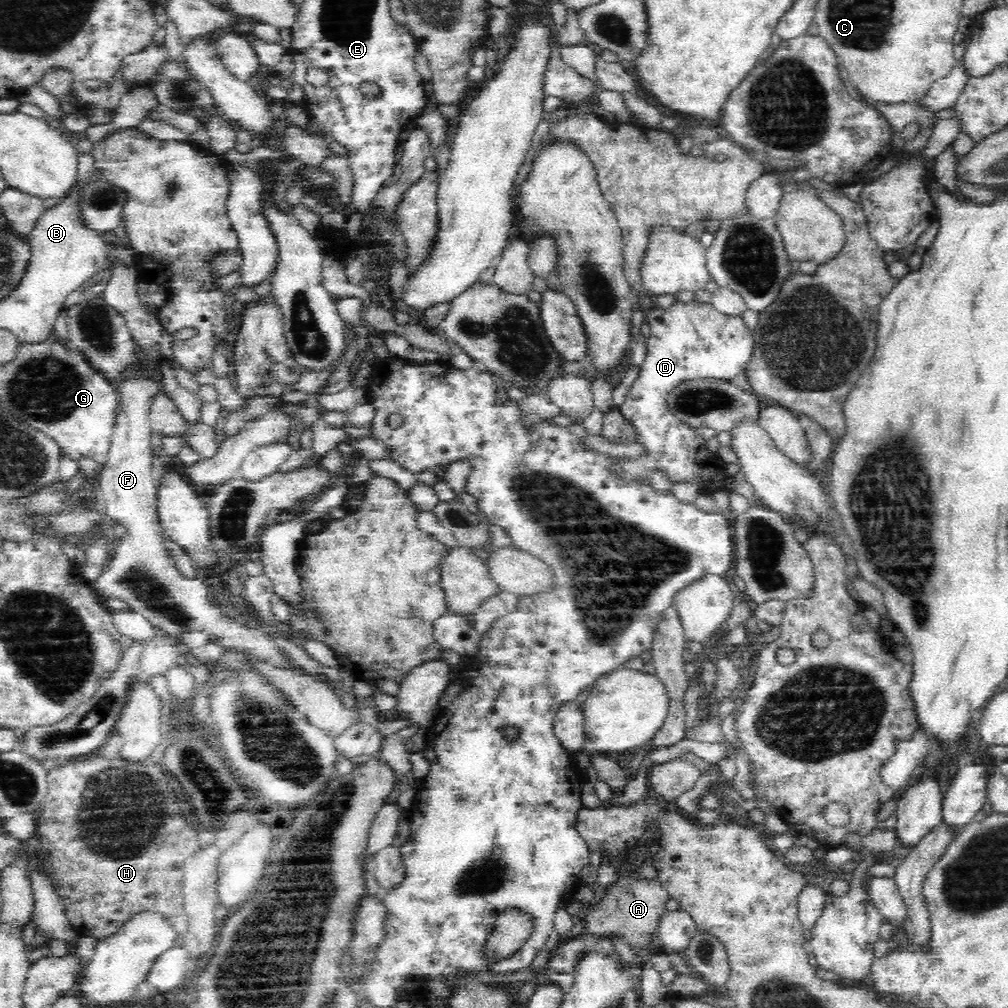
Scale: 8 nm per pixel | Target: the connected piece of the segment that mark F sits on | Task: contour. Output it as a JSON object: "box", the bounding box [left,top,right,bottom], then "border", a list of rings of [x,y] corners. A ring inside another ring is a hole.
{"box":[91,375,284,664],"border":[[[142,375],[141,377],[135,378],[121,378],[127,379],[127,381],[122,381],[119,386],[116,386],[117,391],[120,395],[120,402],[118,404],[118,413],[116,417],[116,424],[113,428],[113,434],[111,438],[111,445],[109,448],[109,455],[107,461],[103,464],[104,468],[102,470],[100,479],[100,486],[97,489],[98,491],[98,502],[105,508],[105,514],[107,514],[108,518],[113,522],[117,522],[118,524],[122,524],[125,526],[127,532],[126,534],[118,541],[118,543],[113,544],[111,548],[111,555],[108,564],[104,567],[104,571],[98,571],[93,574],[93,581],[91,582],[92,588],[97,591],[100,595],[107,596],[109,599],[122,600],[128,604],[129,609],[133,612],[138,612],[141,616],[144,616],[155,628],[158,630],[162,630],[164,634],[168,635],[180,635],[185,632],[190,631],[199,631],[199,632],[207,632],[209,636],[211,636],[212,642],[219,642],[222,644],[223,648],[233,648],[238,652],[249,652],[251,654],[251,658],[253,660],[265,660],[265,662],[269,662],[270,664],[284,664],[284,657],[282,657],[282,653],[276,649],[276,645],[274,645],[273,639],[269,637],[266,633],[262,633],[260,630],[250,630],[250,628],[244,628],[244,626],[239,626],[233,622],[233,619],[228,617],[226,614],[219,612],[214,606],[212,606],[210,600],[208,600],[208,592],[206,592],[206,584],[204,584],[200,575],[195,578],[188,578],[182,575],[180,567],[176,565],[176,562],[169,556],[169,551],[165,546],[165,535],[163,532],[162,525],[159,521],[159,516],[156,510],[156,484],[154,484],[154,480],[152,479],[152,458],[153,458],[153,448],[151,443],[152,438],[152,427],[148,424],[148,410],[150,410],[150,404],[152,404],[152,398],[154,398],[154,394],[158,392],[158,385],[154,383],[154,380],[148,379],[148,375]]]}

